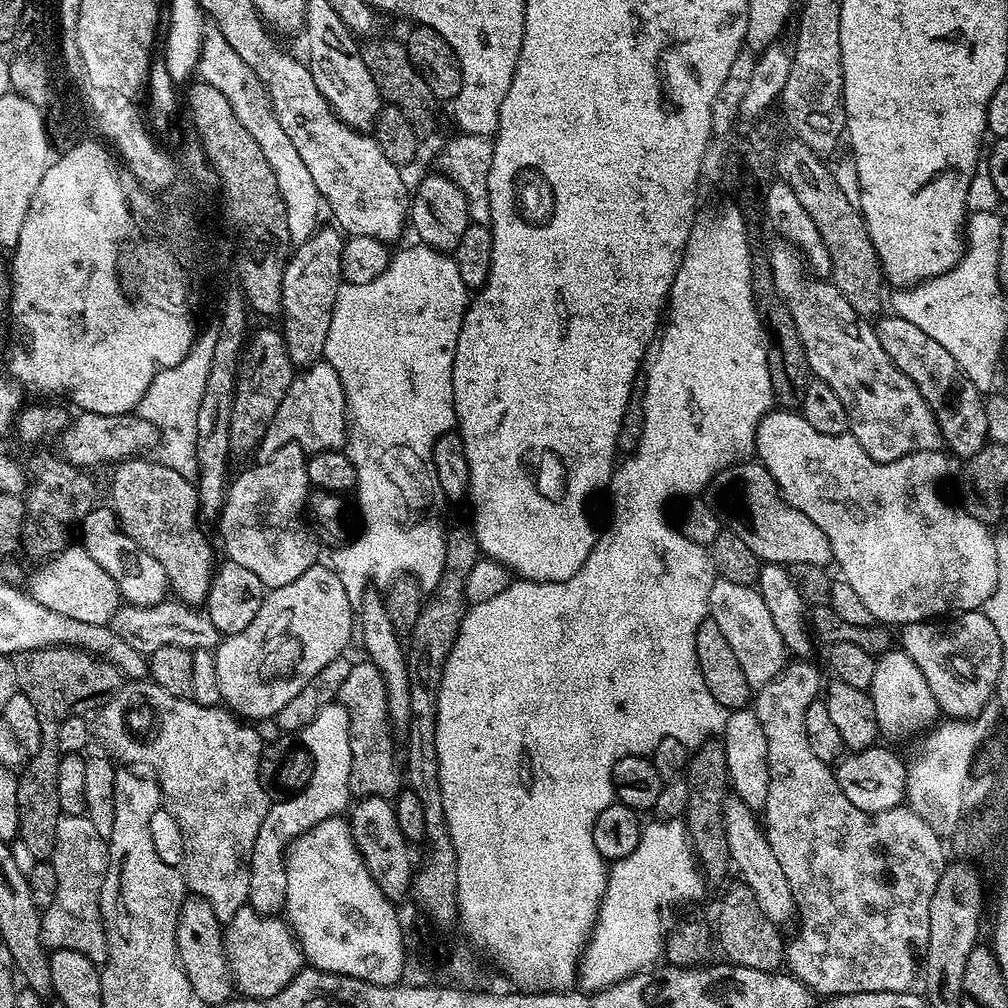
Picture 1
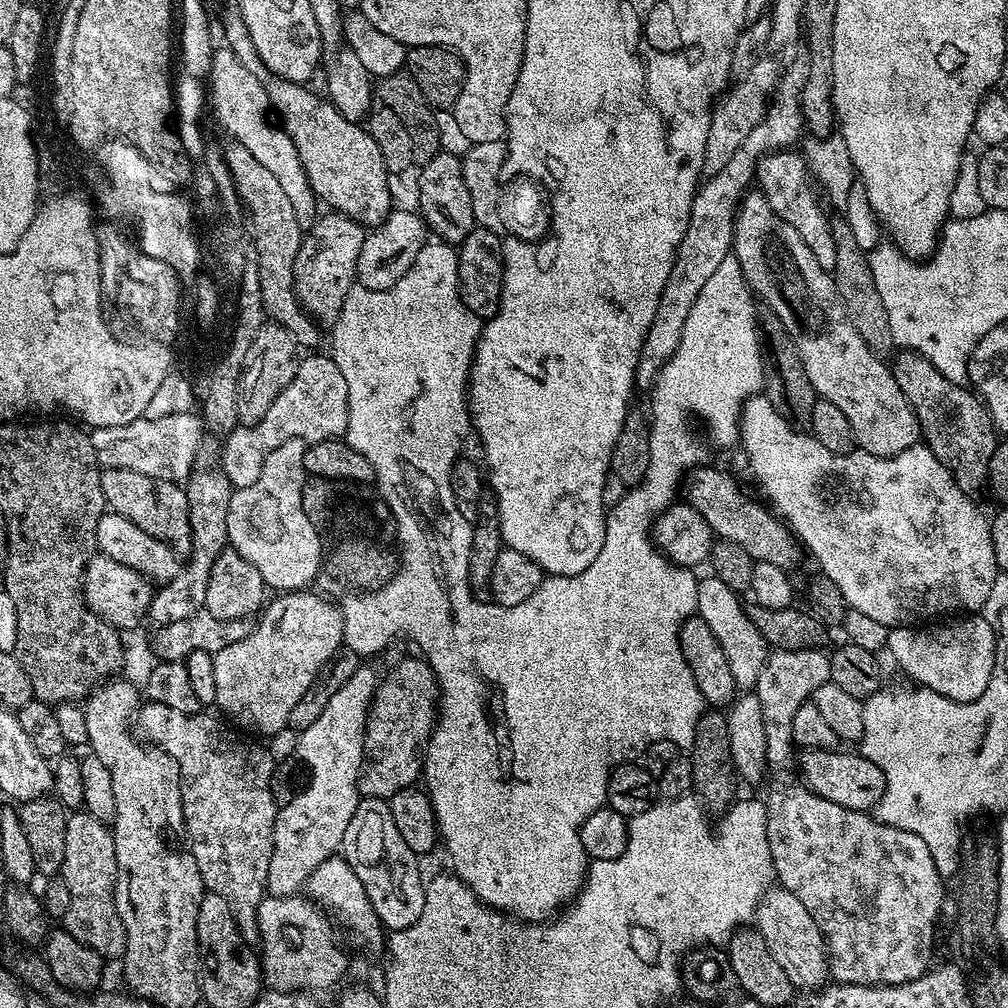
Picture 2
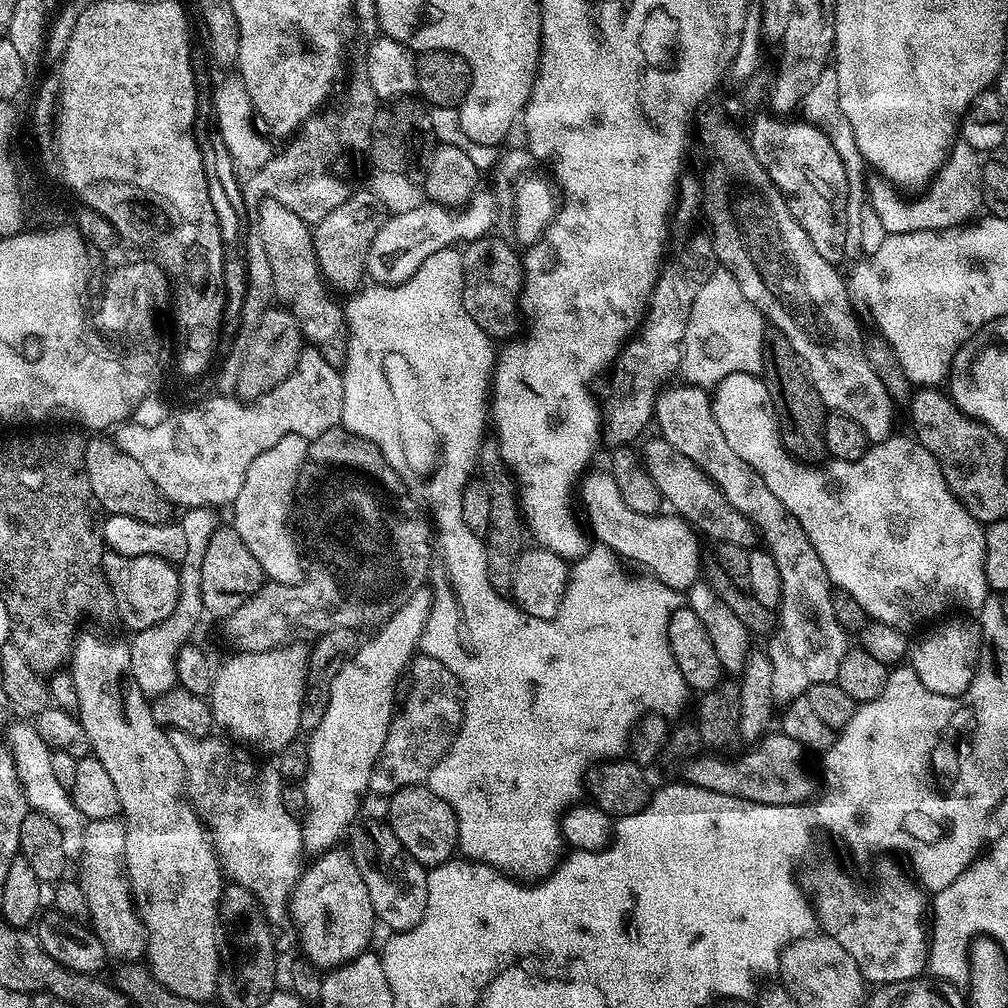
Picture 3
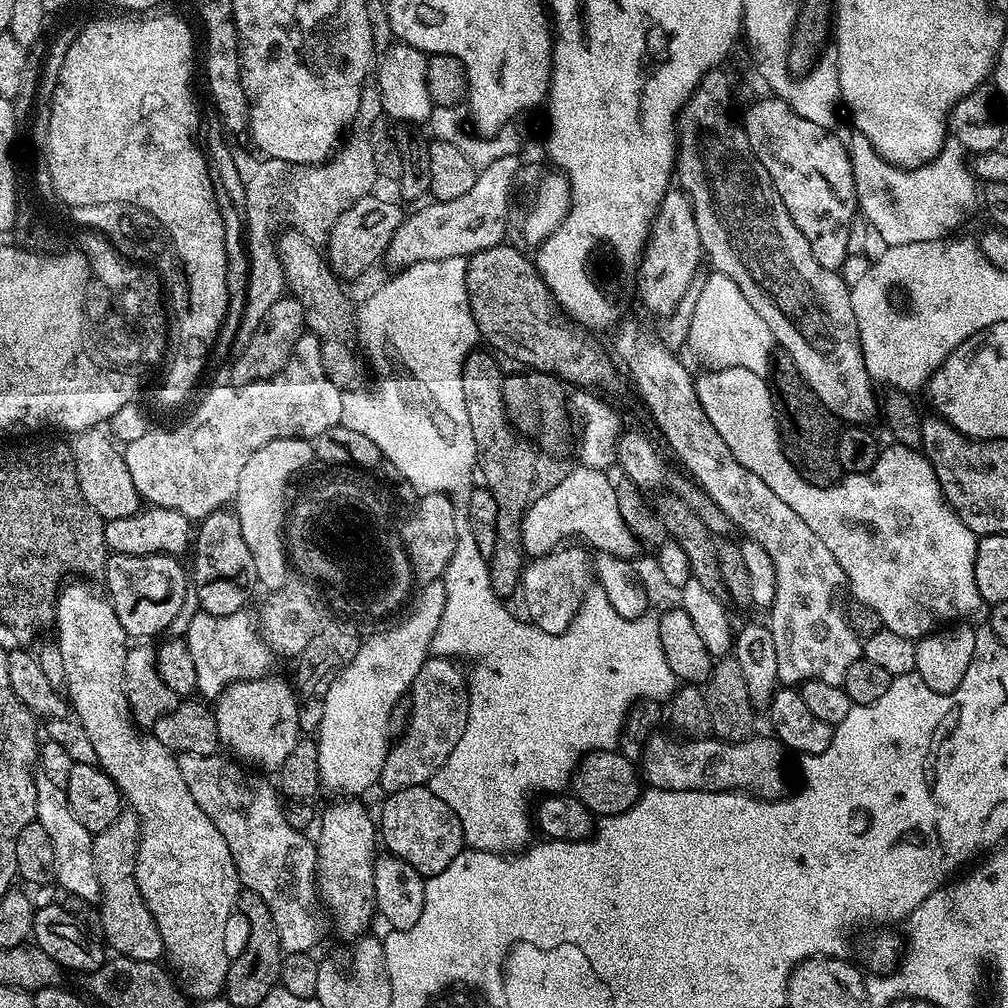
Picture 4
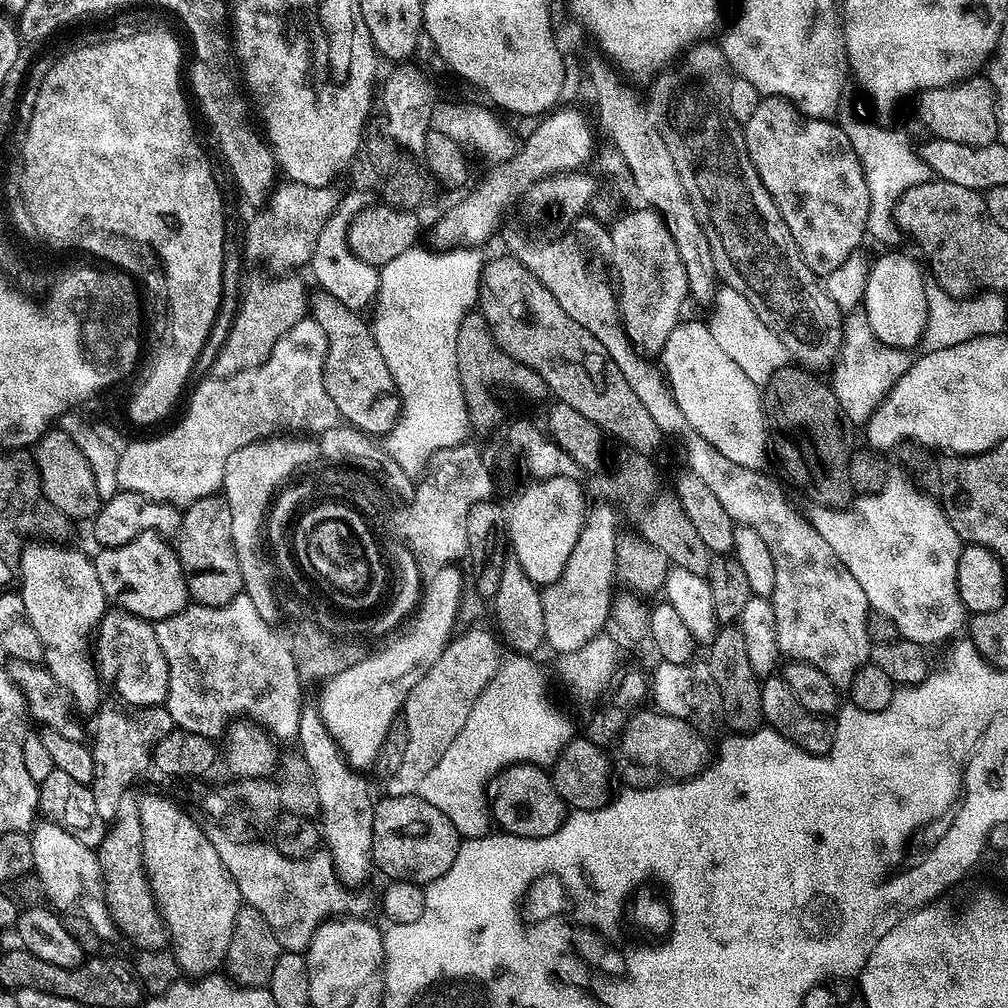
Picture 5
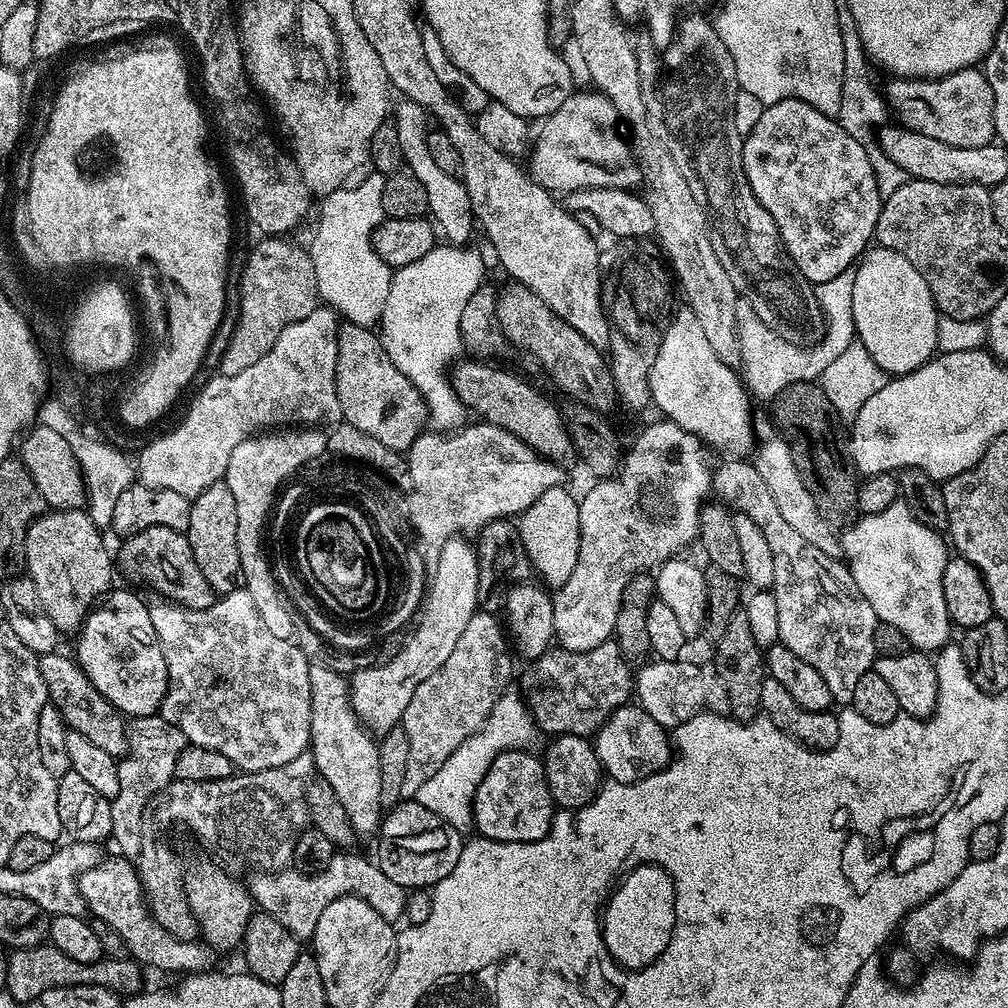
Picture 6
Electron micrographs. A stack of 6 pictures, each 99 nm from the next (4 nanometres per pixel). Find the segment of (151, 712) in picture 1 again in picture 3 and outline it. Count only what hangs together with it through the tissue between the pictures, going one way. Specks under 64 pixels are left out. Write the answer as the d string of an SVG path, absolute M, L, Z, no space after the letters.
M171 729L170 735L174 750L178 750L178 758L182 758L188 802L212 841L223 875L231 883L252 892L253 901L269 925L287 925L290 920L288 898L302 871L299 860L302 856L301 821L286 814L286 806L282 806L284 784L279 767L275 763L259 764L255 760L257 757L247 747L228 738L219 740L216 734L191 736L180 729Z

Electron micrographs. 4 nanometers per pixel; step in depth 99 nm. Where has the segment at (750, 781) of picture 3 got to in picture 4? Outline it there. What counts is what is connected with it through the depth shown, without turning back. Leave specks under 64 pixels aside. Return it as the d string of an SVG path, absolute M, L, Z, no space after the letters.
M653 734L644 741L644 750L638 760L643 779L647 783L649 780L652 788L660 788L663 792L742 792L762 800L778 800L785 795L784 787L788 784L784 777L786 749L771 735L753 734L740 744L715 738L684 738L680 741L659 735Z

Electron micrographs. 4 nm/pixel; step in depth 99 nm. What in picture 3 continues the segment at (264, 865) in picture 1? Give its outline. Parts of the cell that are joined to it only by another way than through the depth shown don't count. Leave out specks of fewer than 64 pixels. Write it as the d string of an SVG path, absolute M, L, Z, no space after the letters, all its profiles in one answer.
M424 586L414 590L397 610L392 624L387 624L388 628L381 633L373 631L372 637L333 674L326 714L322 714L322 722L318 722L307 741L308 756L302 775L304 815L300 826L305 853L329 851L339 841L336 839L353 827L360 795L368 792L372 767L380 756L394 715L395 680L417 655L420 634L431 609L431 591Z

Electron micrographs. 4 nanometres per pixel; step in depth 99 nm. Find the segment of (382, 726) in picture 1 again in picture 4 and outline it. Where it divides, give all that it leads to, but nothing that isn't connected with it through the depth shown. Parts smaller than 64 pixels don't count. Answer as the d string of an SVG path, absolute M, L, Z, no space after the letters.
M433 655L422 670L418 670L418 678L414 678L410 689L413 714L403 735L389 747L382 766L379 787L384 788L385 793L427 785L450 754L454 754L454 746L458 746L462 730L466 730L468 717L468 681L459 667L455 659Z

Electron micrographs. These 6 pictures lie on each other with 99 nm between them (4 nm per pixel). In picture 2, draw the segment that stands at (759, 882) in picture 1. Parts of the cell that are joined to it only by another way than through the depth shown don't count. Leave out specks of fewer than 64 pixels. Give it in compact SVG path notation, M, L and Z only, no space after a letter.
M783 886L769 887L758 902L754 917L754 928L765 939L766 949L782 966L784 973L790 978L793 989L820 990L829 983L828 947L824 944L822 930L818 930L818 922L810 918L810 910L798 902L798 898Z

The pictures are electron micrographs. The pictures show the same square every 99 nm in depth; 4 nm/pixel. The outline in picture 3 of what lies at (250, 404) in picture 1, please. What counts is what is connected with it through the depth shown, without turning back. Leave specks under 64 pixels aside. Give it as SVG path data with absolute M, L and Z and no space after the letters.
M282 306L268 308L266 314L262 314L262 318L258 318L258 322L251 325L249 332L252 333L246 336L244 353L242 354L242 370L238 370L238 386L235 395L245 402L254 402L270 390L274 390L274 386L286 382L286 378L290 378L290 374L296 371L300 361L300 351L306 346L306 341L300 335L300 327L296 319Z

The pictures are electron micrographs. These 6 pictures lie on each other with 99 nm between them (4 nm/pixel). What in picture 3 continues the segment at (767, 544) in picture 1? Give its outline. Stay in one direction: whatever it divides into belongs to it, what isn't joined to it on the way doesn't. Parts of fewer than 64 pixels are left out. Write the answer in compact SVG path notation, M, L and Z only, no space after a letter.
M662 438L655 439L645 442L642 459L650 478L654 478L654 486L658 486L663 503L667 507L669 504L668 508L691 524L701 537L709 536L712 542L755 549L758 544L756 525L726 502L726 494L722 494L715 482L693 460L686 458L686 454L674 450L674 446Z

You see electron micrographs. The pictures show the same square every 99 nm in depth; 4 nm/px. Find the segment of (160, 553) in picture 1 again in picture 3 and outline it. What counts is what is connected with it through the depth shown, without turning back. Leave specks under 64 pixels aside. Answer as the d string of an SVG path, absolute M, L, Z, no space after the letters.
M91 438L84 451L85 475L91 482L95 498L101 509L113 516L138 518L144 522L163 524L169 521L170 502L161 494L138 460L117 448L113 441Z

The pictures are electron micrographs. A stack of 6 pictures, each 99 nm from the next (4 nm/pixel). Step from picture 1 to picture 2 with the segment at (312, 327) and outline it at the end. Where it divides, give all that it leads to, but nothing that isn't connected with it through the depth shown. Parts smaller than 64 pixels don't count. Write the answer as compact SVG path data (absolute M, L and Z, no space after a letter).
M329 211L327 215L321 215L303 233L298 258L294 258L294 290L303 308L321 329L331 330L338 322L338 314L342 314L346 294L350 294L357 283L358 254L362 250L366 228L340 212Z

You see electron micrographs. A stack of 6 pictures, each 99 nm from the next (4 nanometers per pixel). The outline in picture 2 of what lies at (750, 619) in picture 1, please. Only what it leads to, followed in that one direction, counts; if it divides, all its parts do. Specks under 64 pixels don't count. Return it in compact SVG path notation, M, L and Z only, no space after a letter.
M715 574L701 575L698 580L698 598L696 599L695 615L710 626L714 638L718 638L718 643L722 645L723 652L726 653L730 671L734 674L734 682L737 689L755 689L758 682L758 674L762 674L762 666L768 660L770 647L759 633L757 626L747 616L747 610L743 603L740 604L741 597L722 578Z

